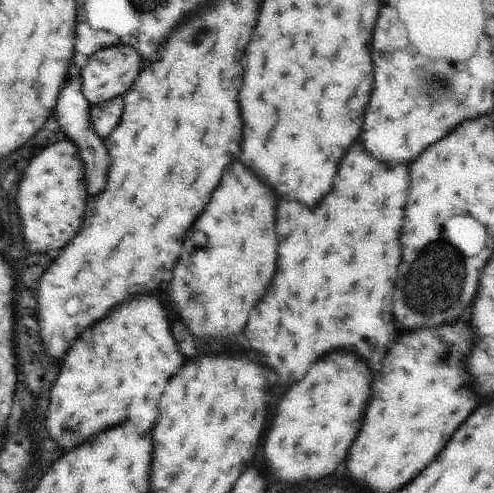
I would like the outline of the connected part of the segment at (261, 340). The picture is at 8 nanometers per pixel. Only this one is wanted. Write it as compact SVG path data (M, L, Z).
M356 142L338 168L332 190L312 210L292 206L292 200L286 198L280 200L276 218L278 268L246 326L250 348L264 356L260 360L278 372L280 380L286 376L282 384L298 382L320 356L334 350L358 352L376 372L396 338L392 294L396 268L402 260L398 238L410 166L388 168Z

